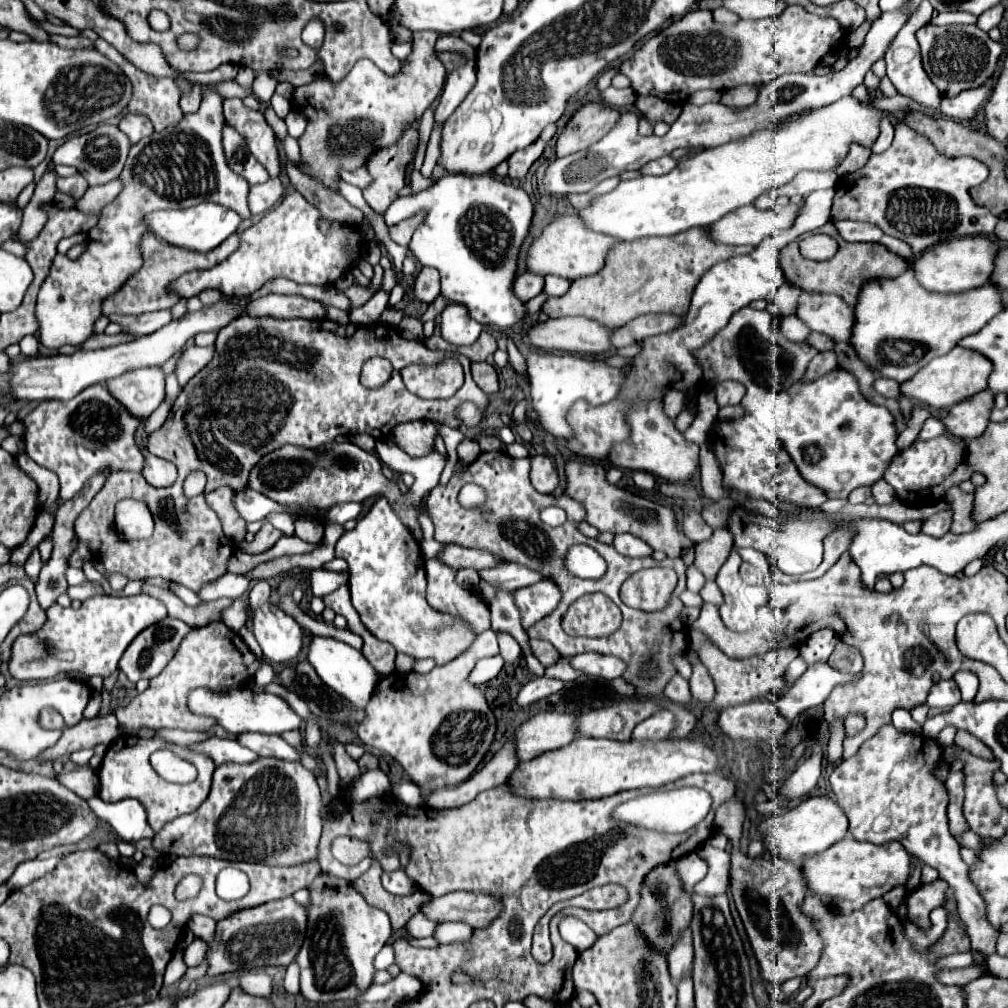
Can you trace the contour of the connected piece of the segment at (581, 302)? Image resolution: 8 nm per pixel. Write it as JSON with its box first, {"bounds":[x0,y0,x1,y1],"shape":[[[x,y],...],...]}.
{"bounds":[543,226,753,330],"shape":[[[701,226],[671,238],[639,238],[633,242],[619,242],[615,250],[611,250],[607,268],[595,276],[573,280],[565,296],[549,298],[543,304],[543,312],[547,312],[549,318],[585,316],[603,322],[603,326],[607,324],[611,330],[617,330],[643,314],[687,314],[693,288],[707,270],[733,256],[751,252],[753,246],[727,246],[715,242],[711,232]]]}

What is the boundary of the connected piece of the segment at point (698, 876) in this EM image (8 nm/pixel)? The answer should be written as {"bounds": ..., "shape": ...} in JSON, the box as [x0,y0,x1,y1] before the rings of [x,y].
{"bounds":[679,852,709,886],"shape":[[[693,852],[679,860],[679,874],[681,874],[685,886],[693,886],[695,882],[703,880],[705,874],[707,874],[707,868],[709,868],[707,862],[701,860],[701,858],[699,858],[697,854],[693,854]]]}

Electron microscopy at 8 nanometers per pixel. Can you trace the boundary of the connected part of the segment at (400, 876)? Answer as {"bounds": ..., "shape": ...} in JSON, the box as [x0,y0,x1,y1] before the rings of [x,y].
{"bounds":[381,860,417,896],"shape":[[[403,860],[399,870],[383,872],[381,882],[383,882],[383,888],[385,888],[389,894],[395,894],[395,896],[407,896],[407,894],[413,894],[413,892],[415,892],[417,884],[405,874],[405,870],[403,870],[405,866],[407,866],[407,862]]]}

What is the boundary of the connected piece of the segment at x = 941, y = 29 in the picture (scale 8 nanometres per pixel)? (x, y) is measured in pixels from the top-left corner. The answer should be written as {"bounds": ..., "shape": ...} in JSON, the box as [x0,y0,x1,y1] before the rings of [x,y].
{"bounds":[917,24,1003,96],"shape":[[[927,24],[917,30],[917,40],[921,46],[925,72],[929,74],[933,84],[941,90],[941,94],[947,94],[947,96],[955,96],[963,90],[983,86],[993,76],[997,58],[1003,52],[1001,44],[991,40],[987,32],[979,30],[979,26]]]}

